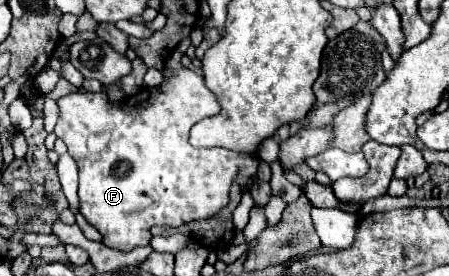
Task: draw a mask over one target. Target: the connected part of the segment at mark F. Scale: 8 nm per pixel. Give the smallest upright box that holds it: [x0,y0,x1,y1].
[55,52,259,252]

